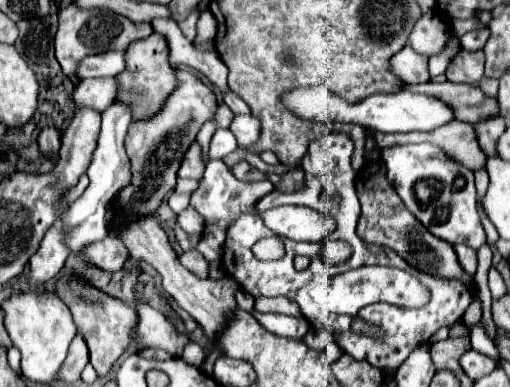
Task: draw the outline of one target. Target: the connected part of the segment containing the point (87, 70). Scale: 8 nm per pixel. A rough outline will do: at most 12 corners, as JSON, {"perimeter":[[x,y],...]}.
{"perimeter":[[125,51],[85,57],[75,79],[115,77],[125,71]]}

